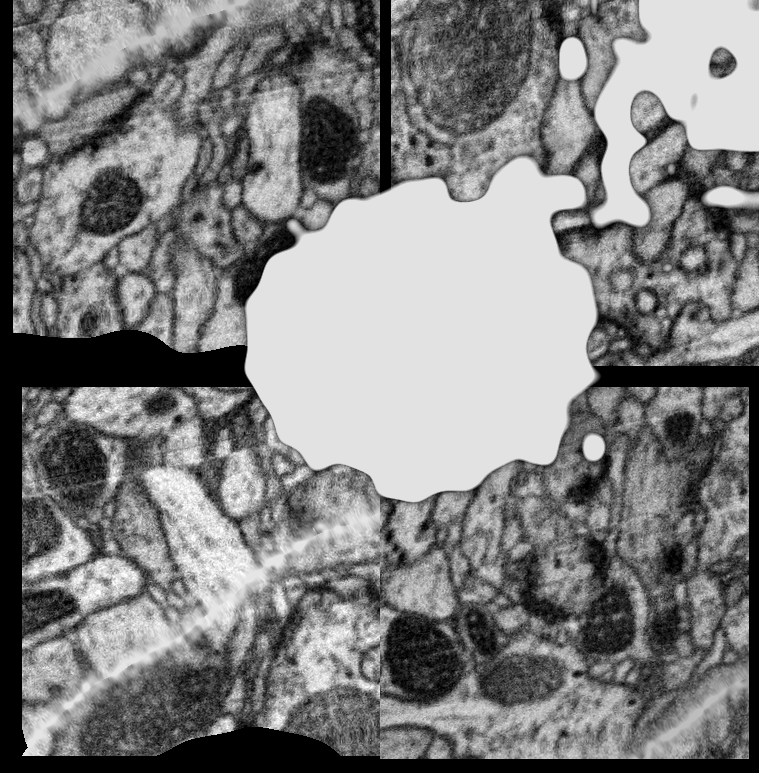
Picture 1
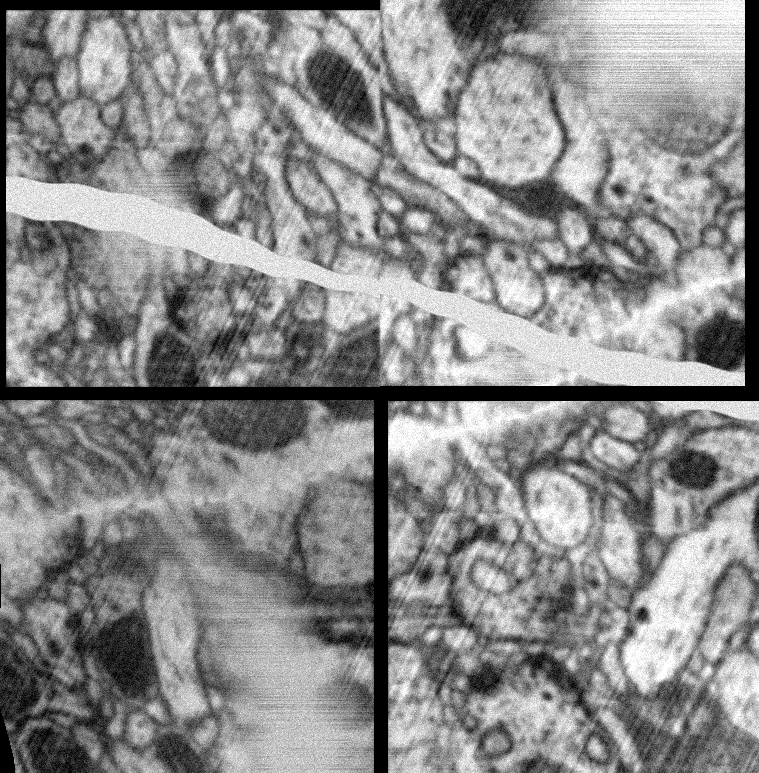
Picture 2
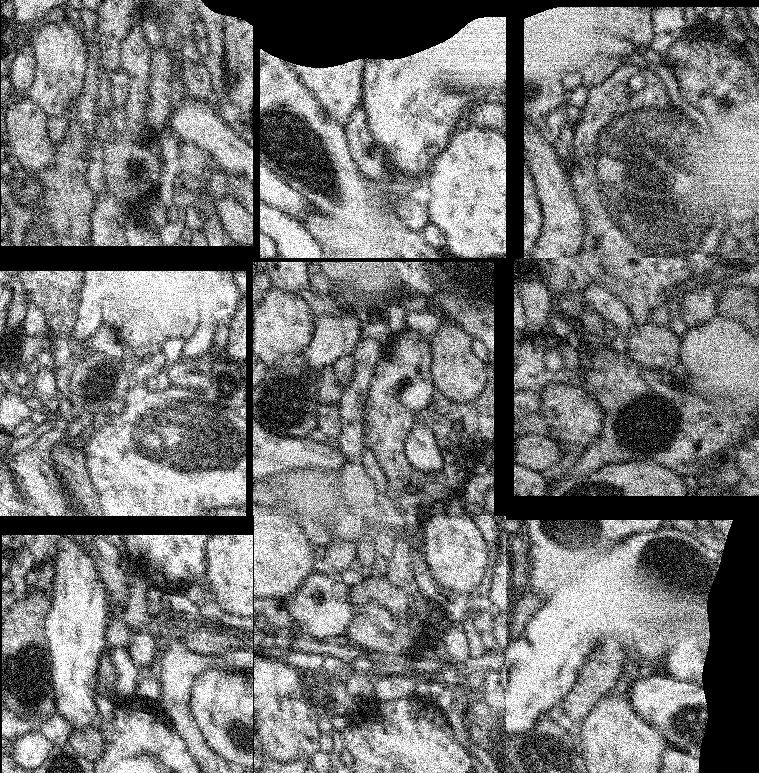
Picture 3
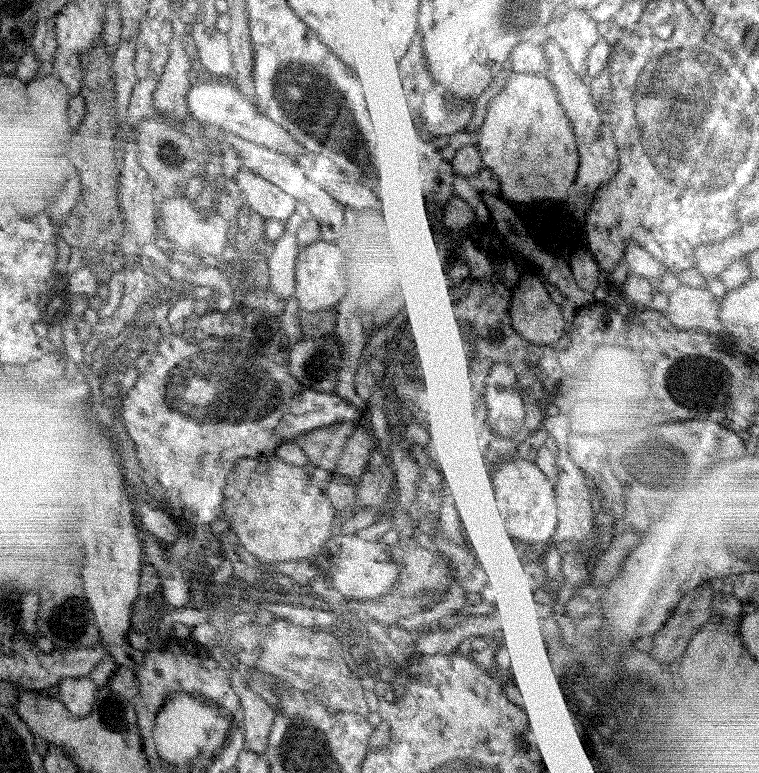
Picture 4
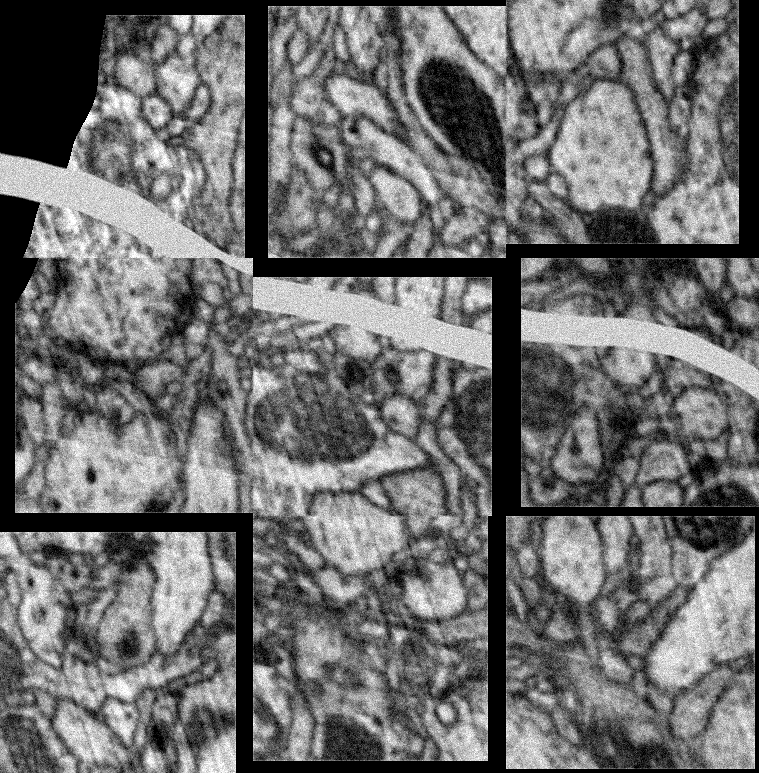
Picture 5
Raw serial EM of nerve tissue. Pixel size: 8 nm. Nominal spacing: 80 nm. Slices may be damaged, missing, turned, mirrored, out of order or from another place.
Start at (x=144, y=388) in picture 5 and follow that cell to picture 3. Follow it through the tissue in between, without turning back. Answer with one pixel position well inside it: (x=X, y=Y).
(x=12, y=412)

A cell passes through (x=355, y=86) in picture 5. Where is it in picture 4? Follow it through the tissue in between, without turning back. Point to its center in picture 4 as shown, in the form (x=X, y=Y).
(x=216, y=101)

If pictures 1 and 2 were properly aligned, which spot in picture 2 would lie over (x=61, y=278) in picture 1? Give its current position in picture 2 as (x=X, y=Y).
(x=423, y=760)

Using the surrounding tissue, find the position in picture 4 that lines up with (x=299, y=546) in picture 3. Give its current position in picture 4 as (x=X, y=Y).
(x=326, y=509)

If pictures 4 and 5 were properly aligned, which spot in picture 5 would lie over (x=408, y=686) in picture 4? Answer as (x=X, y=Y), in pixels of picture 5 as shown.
(x=458, y=708)

